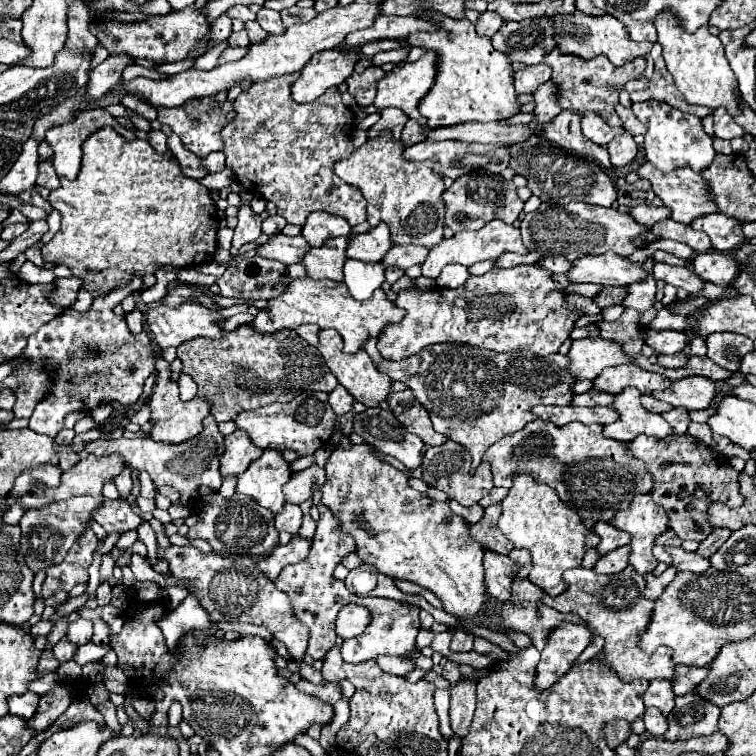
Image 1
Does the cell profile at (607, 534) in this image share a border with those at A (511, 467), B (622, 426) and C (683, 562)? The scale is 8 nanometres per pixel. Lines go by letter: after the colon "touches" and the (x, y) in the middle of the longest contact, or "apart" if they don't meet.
A: touches (603, 521)
B: apart
C: apart

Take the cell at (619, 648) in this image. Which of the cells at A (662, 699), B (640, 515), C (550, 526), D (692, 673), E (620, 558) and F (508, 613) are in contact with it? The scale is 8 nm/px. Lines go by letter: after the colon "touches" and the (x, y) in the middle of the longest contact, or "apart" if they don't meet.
A: touches (661, 678)
B: touches (635, 570)
C: touches (565, 581)
D: touches (675, 672)
E: touches (609, 574)
F: touches (562, 611)

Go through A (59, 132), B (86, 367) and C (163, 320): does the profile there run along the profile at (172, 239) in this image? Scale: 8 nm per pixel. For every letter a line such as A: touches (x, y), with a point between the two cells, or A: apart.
A: touches (87, 138)
B: touches (119, 286)
C: apart

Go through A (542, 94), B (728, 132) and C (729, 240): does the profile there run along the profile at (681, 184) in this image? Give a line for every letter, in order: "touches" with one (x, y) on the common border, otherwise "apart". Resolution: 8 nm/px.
A: apart
B: apart
C: touches (703, 216)

